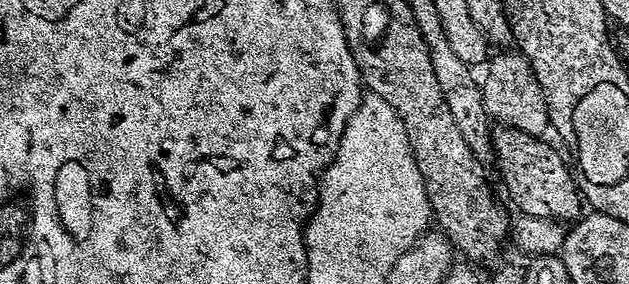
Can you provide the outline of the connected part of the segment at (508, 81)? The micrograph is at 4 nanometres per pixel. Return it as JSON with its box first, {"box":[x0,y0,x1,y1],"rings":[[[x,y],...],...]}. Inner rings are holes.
{"box":[481,52,550,136],"rings":[[[521,52],[514,54],[498,54],[489,59],[490,71],[486,79],[481,79],[482,107],[495,123],[511,130],[519,130],[535,136],[545,135],[548,130],[550,114],[546,111],[544,98],[540,92],[540,84]],[[498,121],[498,122],[497,122]]]}

